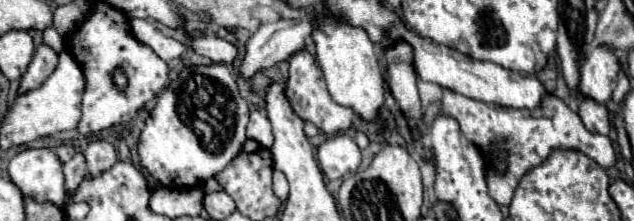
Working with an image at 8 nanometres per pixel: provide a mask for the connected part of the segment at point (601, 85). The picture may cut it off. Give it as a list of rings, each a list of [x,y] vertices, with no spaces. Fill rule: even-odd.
[[[596,47],[586,55],[586,61],[580,67],[580,83],[576,89],[576,97],[592,99],[604,105],[616,87],[618,75],[618,59],[606,47]]]

